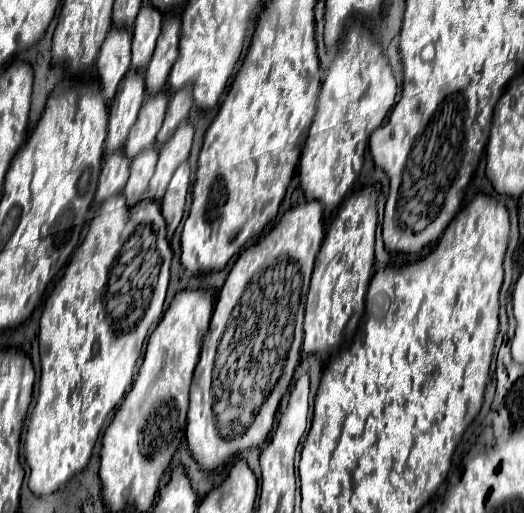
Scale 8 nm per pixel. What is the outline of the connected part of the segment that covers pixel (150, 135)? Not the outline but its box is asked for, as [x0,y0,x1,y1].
[125,91,169,159]

